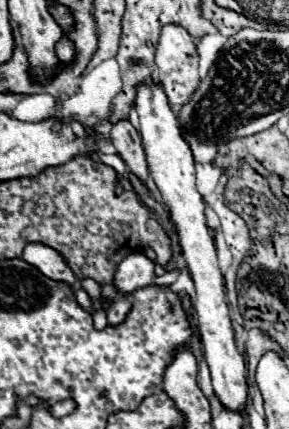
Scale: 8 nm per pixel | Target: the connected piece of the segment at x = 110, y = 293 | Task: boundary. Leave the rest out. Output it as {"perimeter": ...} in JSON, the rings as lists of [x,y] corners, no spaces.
{"perimeter":[[[110,284],[110,286],[102,286],[102,298],[108,302],[108,308],[106,308],[108,322],[112,326],[120,324],[126,318],[126,314],[130,312],[130,308],[132,308],[128,296],[118,294],[118,290],[114,290],[114,284]]]}

